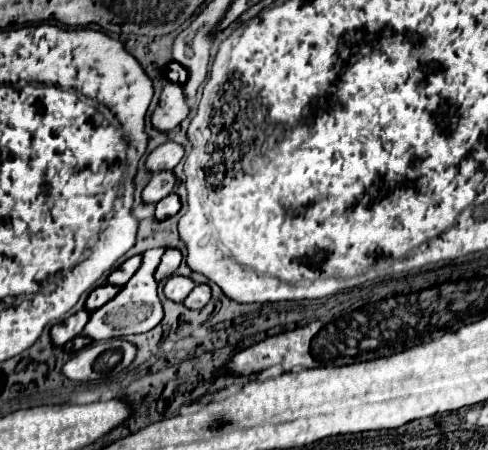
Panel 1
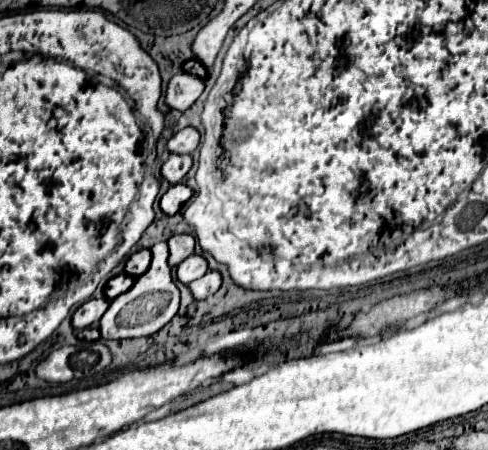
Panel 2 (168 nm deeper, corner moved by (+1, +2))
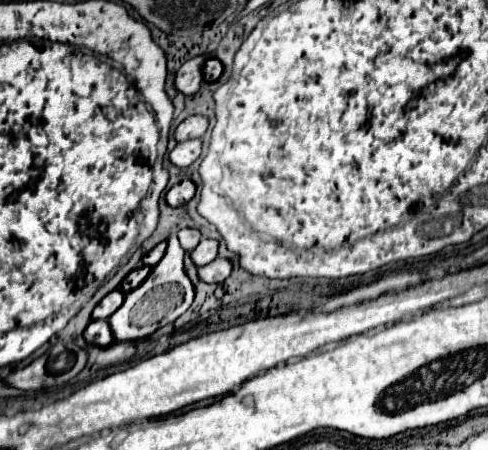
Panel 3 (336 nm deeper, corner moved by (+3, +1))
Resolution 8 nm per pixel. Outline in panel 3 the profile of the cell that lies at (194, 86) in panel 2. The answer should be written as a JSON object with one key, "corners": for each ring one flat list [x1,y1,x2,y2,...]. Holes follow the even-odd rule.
{"corners":[[201,54,195,56,191,60,187,60,175,74,175,86,179,92,183,92,185,96,191,96,199,90,201,82,203,82,203,62,211,58,211,54]]}

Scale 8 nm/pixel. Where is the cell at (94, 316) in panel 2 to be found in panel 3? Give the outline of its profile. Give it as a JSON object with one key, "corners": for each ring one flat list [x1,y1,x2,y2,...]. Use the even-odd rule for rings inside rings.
{"corners":[[113,290,109,292,99,304,97,308,93,310,93,320,99,320,99,318,109,318,125,300,125,294,121,290]]}

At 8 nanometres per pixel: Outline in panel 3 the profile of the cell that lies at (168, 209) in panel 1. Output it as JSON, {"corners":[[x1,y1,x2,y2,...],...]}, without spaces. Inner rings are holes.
{"corners":[[183,180,183,182,175,184,175,186,167,192,167,204,173,206,173,208,183,206,183,204,187,204,187,202,195,196,195,190,197,190,197,186,195,186,193,180]]}

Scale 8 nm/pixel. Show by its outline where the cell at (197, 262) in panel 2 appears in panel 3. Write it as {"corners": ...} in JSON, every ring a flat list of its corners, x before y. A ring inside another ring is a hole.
{"corners":[[201,238,199,246,191,252,191,258,197,266,205,266,211,260,217,258,217,250,219,250,219,242,211,240,211,238]]}

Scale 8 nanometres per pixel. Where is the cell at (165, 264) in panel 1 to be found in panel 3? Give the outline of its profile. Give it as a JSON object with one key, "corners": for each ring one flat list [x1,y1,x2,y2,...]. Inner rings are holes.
{"corners":[[183,228,183,230,179,230,179,242,181,242,183,250,187,250,187,252,195,250,199,240,201,240,201,232,197,228]]}

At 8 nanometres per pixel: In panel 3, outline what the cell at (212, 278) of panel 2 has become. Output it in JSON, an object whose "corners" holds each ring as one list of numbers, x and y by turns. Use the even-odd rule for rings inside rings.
{"corners":[[217,256,213,262,199,268,199,278,209,284,221,284,231,274,231,268,233,268,233,262,229,258]]}

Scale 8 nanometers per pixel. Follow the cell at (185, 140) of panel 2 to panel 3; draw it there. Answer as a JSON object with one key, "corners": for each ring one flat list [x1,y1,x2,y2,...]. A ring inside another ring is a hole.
{"corners":[[195,114,195,116,189,116,185,118,177,130,175,130,175,138,177,142,183,142,183,140,189,140,189,138,201,138,205,134,209,126,209,118,203,116,203,114]]}

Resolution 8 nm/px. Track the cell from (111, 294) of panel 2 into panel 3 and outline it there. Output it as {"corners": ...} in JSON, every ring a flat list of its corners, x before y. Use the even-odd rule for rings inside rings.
{"corners":[[143,266,143,268,135,268,133,272,129,272,127,276,125,276,125,280,123,280,123,284,121,284,121,290,127,294,127,292,131,292,131,290,135,290,147,276,149,276,149,272,151,272,151,268,149,266]]}

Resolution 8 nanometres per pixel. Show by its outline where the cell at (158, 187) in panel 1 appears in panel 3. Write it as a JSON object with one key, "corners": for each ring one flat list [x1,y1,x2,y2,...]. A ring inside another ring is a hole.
{"corners":[[193,138,193,140,187,140,187,142,179,142,173,148,173,152,169,154,169,158,175,166,185,168,185,166,193,164,199,158,201,148,203,148,203,138]]}

